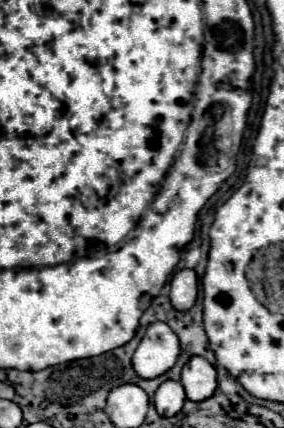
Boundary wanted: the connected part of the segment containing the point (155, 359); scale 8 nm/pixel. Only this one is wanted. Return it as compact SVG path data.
M154 322L146 328L140 346L132 356L132 368L140 378L156 378L176 364L180 354L178 336L166 322Z

